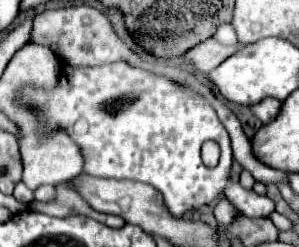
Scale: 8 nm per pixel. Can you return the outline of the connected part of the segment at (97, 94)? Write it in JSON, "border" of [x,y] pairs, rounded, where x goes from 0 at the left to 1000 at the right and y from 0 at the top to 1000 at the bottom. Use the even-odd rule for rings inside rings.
{"border":[[[421,247],[328,271],[241,271],[234,255],[214,255],[187,352],[80,352],[60,377],[60,417],[127,474],[134,530],[214,530],[234,547],[234,563],[247,563],[281,628],[281,700],[314,717],[441,725],[508,749],[542,781],[548,830],[575,879],[609,879],[622,854],[702,822],[729,781],[749,781],[823,879],[896,879],[916,854],[916,822],[896,798],[829,773],[796,733],[776,733],[776,595],[763,530],[736,498],[702,409],[649,360],[615,352],[548,304],[435,271]],[[702,563],[736,587],[736,660],[716,684],[696,684],[669,636],[682,571]]]}

